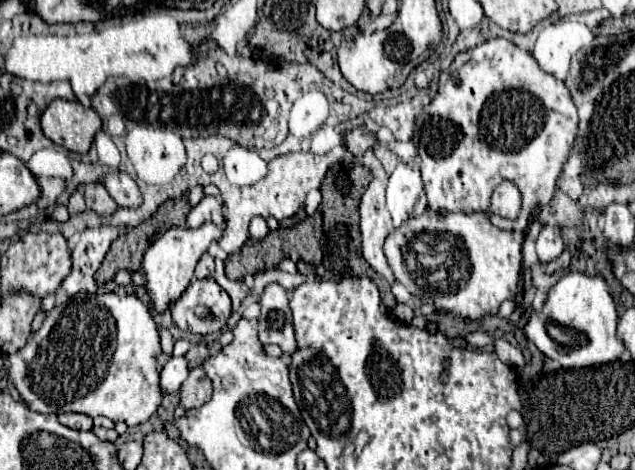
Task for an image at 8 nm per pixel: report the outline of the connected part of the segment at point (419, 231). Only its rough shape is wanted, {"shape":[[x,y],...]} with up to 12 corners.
{"shape":[[490,211],[406,219],[384,243],[414,297],[464,319],[518,293],[524,233]]}

